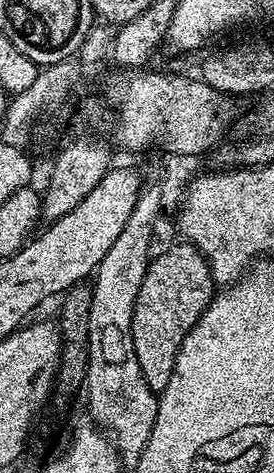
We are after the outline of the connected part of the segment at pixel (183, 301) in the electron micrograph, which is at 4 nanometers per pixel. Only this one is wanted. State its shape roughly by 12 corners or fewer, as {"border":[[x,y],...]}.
{"border":[[190,241],[151,256],[132,336],[138,369],[170,385],[212,271]]}

